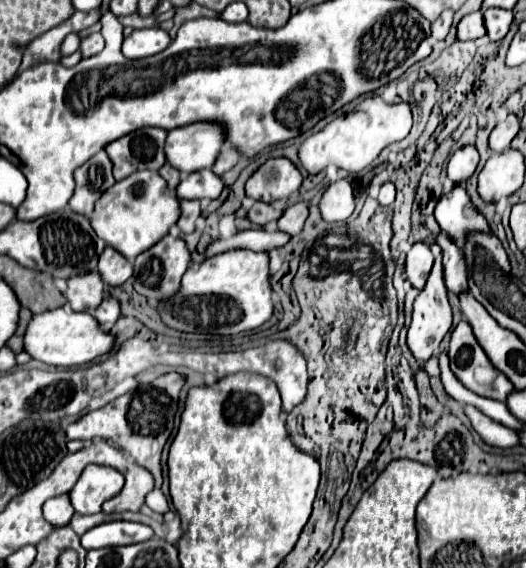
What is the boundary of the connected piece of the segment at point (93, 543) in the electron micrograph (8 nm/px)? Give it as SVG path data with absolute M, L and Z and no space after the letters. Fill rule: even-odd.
M110 521L102 523L94 529L88 529L82 535L84 549L102 549L102 547L118 547L118 545L132 545L142 543L154 537L152 527L134 521Z

